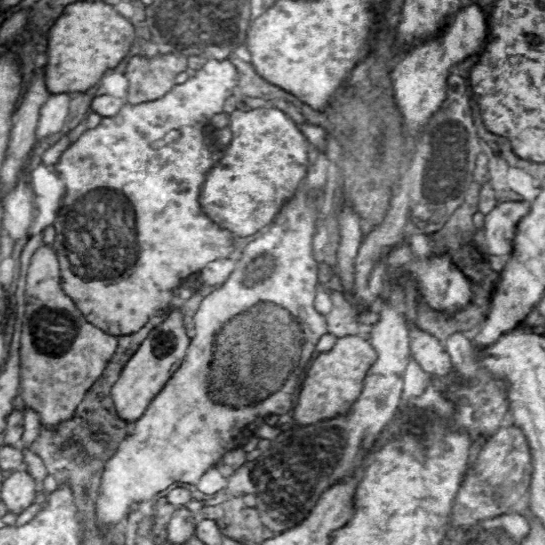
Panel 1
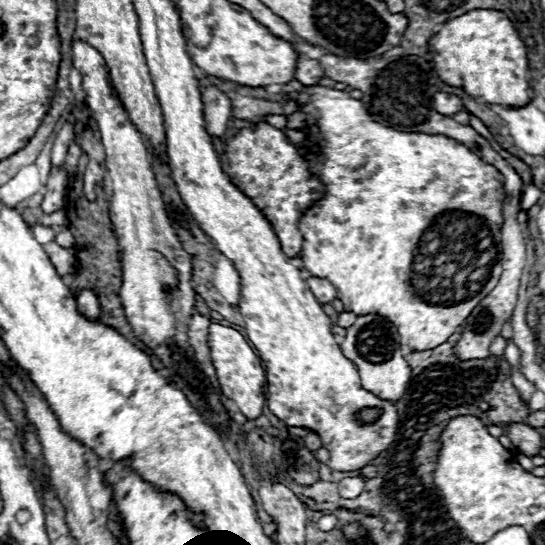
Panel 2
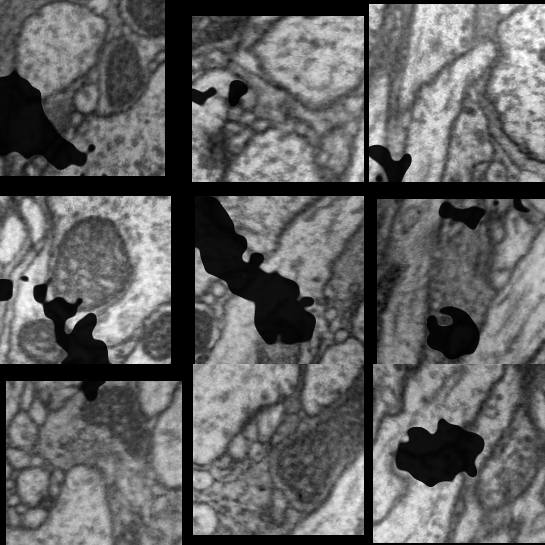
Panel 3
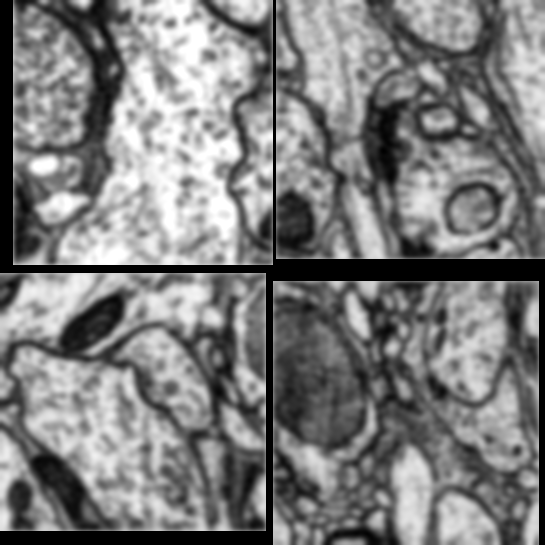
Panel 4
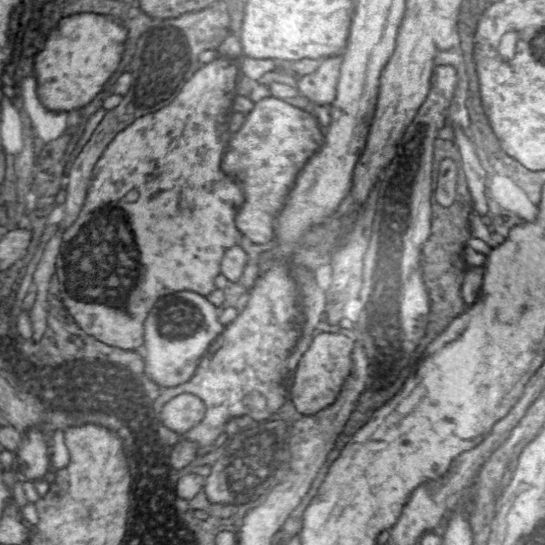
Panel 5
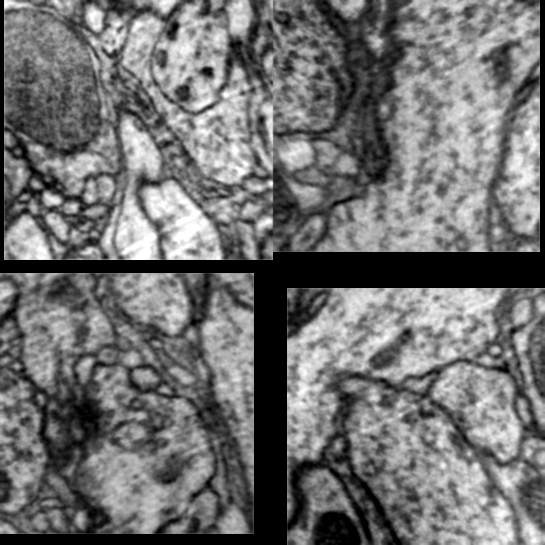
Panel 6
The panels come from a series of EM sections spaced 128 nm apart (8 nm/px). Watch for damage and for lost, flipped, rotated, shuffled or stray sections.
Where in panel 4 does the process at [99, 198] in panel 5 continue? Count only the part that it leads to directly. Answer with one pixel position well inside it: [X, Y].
[430, 169]

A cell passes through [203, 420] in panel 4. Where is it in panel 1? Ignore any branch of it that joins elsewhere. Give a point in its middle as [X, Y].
[334, 382]

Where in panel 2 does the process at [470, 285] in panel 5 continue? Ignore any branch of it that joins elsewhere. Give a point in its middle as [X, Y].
[87, 306]

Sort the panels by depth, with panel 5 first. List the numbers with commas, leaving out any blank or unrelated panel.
5, 2, 3, 1, 6, 4

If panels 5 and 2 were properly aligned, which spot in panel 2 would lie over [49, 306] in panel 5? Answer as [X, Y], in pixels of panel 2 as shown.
[486, 313]

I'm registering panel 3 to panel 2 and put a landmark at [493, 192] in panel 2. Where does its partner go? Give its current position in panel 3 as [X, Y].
[70, 208]

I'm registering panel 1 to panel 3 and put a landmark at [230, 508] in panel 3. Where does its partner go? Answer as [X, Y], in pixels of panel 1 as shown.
[213, 522]

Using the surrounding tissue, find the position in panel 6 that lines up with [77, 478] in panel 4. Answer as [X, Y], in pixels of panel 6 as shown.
[394, 519]

